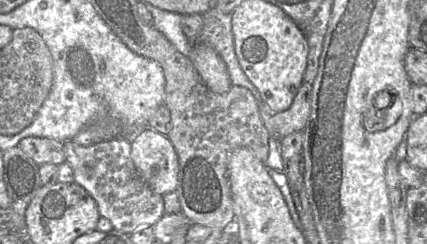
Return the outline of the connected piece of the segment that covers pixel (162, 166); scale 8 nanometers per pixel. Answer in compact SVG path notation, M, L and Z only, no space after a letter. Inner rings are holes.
M148 126L131 139L131 158L151 189L160 195L176 191L179 162L169 137Z

